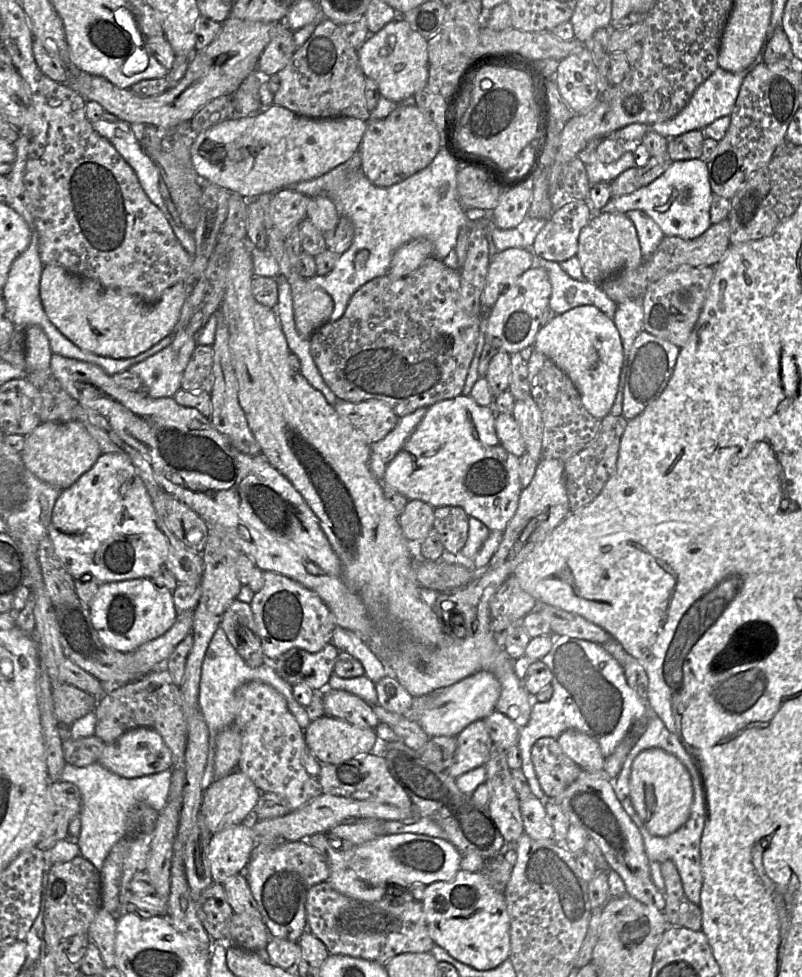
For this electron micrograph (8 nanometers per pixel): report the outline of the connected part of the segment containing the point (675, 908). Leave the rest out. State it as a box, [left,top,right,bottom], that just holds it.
[660,860,702,931]

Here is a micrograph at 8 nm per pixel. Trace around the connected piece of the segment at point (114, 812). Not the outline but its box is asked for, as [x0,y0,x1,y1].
[59,762,172,871]

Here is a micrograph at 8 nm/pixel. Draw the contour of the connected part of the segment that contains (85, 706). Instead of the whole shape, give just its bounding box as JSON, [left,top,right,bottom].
[53,683,98,726]

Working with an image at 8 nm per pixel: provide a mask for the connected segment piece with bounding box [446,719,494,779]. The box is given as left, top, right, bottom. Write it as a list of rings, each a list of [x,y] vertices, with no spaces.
[[[476,720],[467,725],[457,736],[455,755],[446,769],[454,779],[462,774],[485,766],[491,750],[494,748],[484,720]]]

